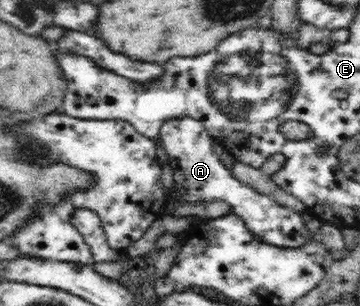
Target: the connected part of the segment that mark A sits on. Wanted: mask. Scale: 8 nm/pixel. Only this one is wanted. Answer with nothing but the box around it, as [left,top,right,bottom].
[159,116,323,248]

